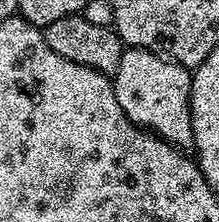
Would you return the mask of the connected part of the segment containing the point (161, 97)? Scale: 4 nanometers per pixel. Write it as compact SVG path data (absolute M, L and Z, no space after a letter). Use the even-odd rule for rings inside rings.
M126 48L120 66L112 73L116 102L120 102L120 110L124 110L129 120L183 150L189 149L194 142L190 113L191 79L191 69L143 48Z

